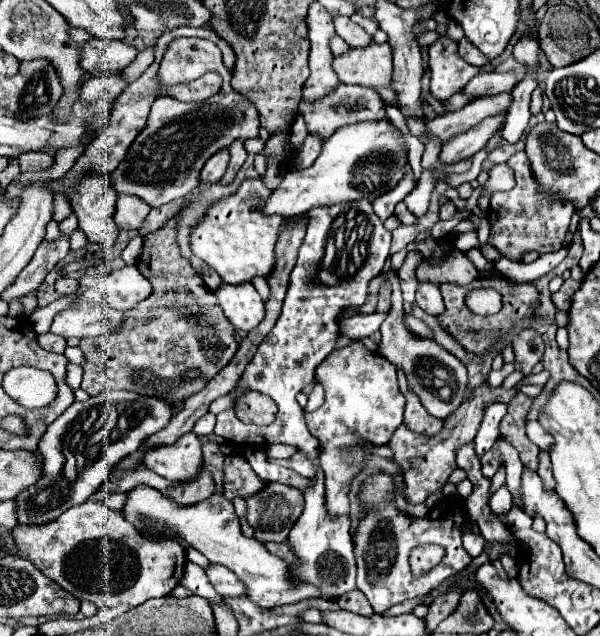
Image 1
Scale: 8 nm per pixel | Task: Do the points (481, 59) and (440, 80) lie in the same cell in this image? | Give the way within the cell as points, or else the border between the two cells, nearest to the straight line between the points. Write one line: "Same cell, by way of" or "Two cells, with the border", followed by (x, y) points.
Two cells, with the border (458, 42), (459, 54), (469, 64), (479, 67)

